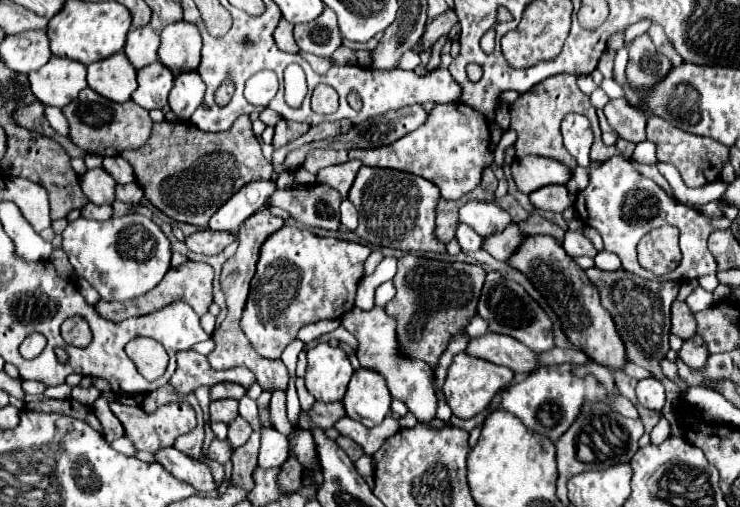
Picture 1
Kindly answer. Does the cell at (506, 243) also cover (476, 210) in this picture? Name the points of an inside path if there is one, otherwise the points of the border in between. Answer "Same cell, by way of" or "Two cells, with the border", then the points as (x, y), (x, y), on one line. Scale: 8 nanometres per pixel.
Two cells, with the border (482, 238), (487, 237), (488, 234), (496, 233), (497, 231), (502, 231), (503, 229), (505, 229), (507, 225), (509, 225), (510, 222), (512, 222)

